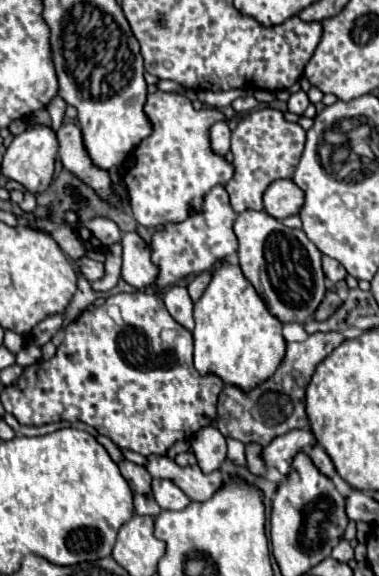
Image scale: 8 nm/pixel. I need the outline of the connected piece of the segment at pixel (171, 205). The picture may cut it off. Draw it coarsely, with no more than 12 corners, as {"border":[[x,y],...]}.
{"border":[[148,95],[154,131],[124,183],[136,221],[200,211],[234,167],[210,151],[220,109]]}

